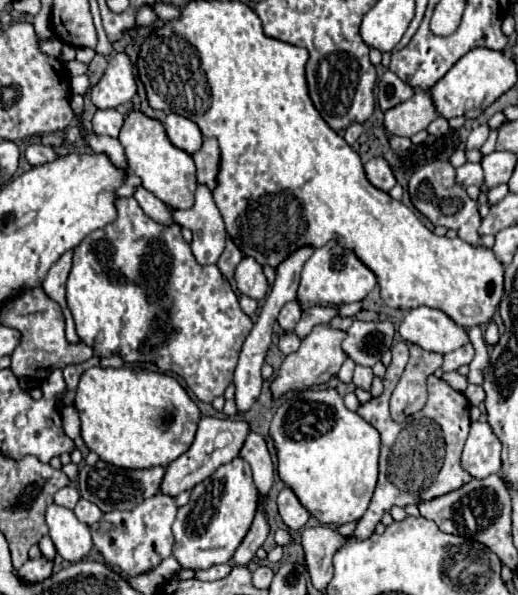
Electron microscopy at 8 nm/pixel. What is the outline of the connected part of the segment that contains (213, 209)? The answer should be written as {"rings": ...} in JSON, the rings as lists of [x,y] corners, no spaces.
{"rings":[[[197,185],[195,205],[187,211],[173,211],[175,221],[181,227],[189,227],[193,231],[193,255],[201,265],[217,263],[225,249],[225,223],[213,201],[211,191],[205,185]]]}

